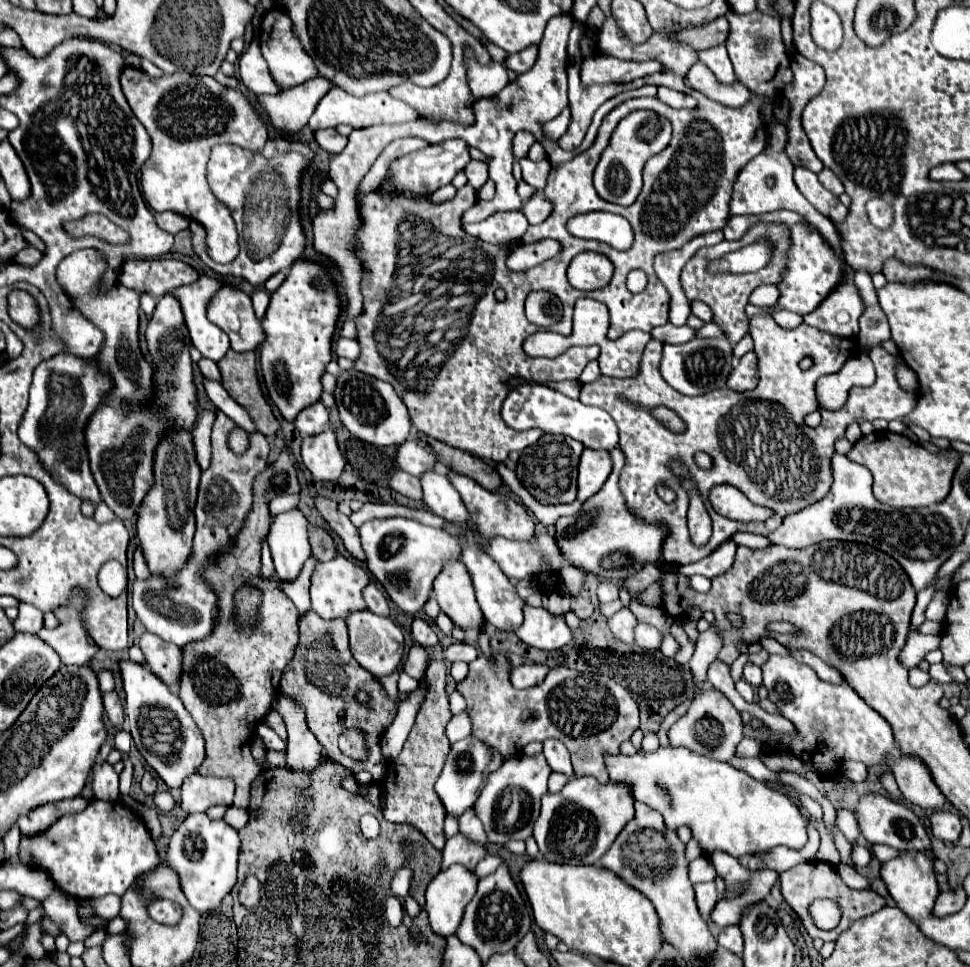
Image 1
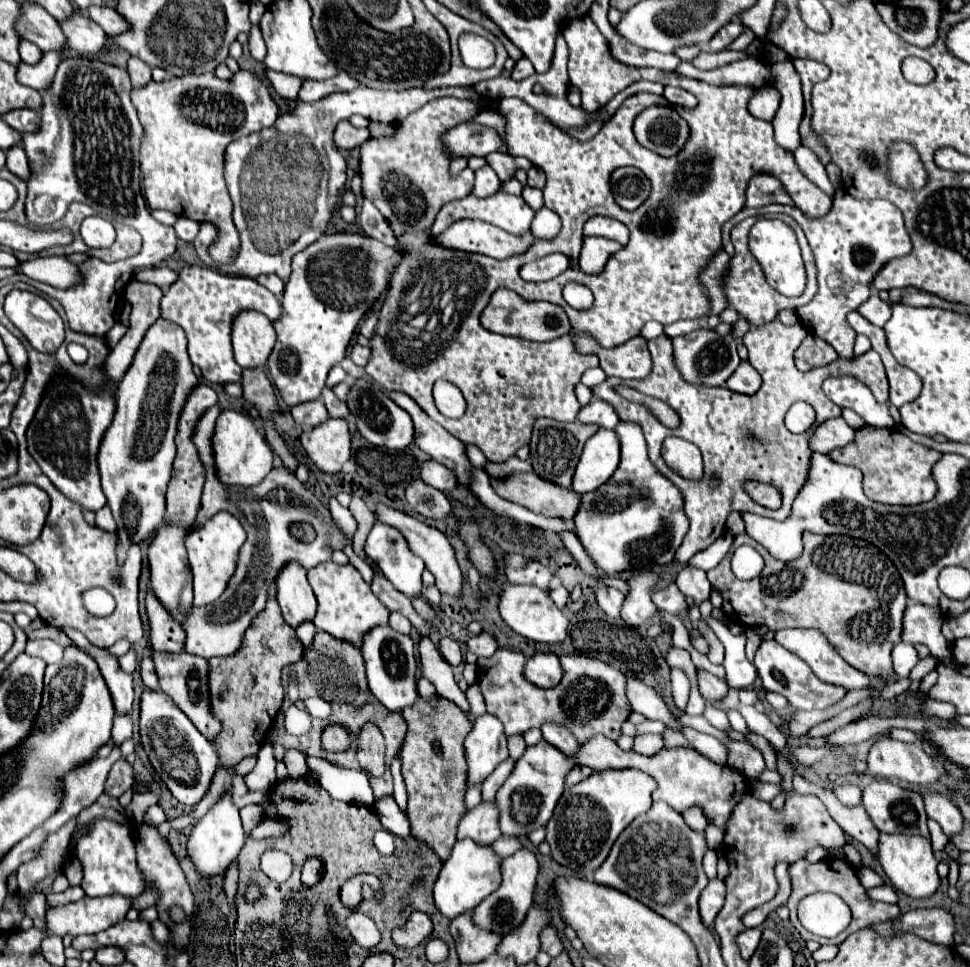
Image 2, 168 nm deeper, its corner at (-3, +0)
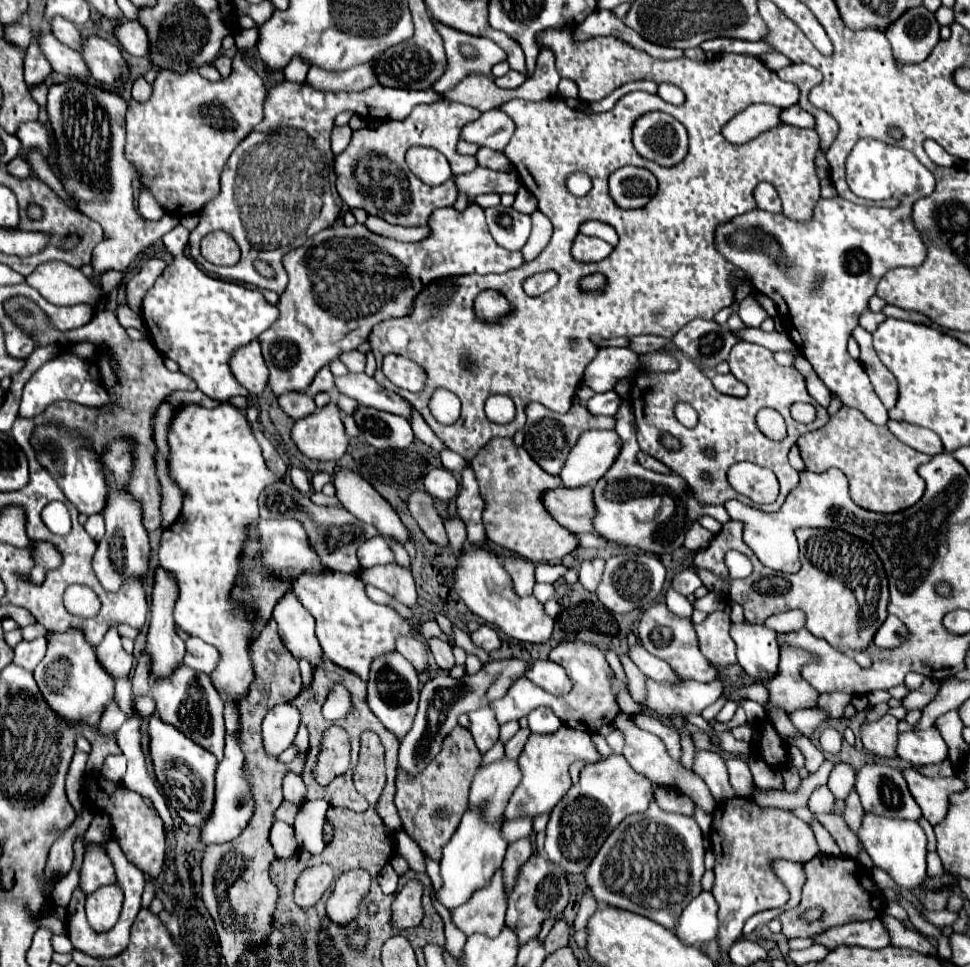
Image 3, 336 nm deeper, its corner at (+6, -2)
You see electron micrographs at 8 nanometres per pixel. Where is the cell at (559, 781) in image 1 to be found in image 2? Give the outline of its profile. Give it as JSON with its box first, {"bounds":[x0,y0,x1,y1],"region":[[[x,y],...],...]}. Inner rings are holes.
{"bounds":[566,766,592,786],"region":[[[575,766],[566,776],[566,786],[573,786],[592,774],[592,769],[587,766]]]}

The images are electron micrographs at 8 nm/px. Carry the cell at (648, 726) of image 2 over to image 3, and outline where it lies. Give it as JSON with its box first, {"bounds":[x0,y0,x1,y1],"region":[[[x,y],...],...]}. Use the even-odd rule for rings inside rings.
{"bounds":[606,730,624,754],"region":[[[614,730],[609,736],[606,737],[606,741],[614,754],[622,754],[624,747],[624,736],[618,731]]]}

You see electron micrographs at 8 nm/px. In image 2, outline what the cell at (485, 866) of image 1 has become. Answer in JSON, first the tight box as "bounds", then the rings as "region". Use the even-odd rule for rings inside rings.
{"bounds":[491,836,523,858],"region":[[[501,836],[501,838],[499,838],[495,844],[491,844],[491,846],[493,846],[495,852],[499,852],[501,858],[507,858],[507,856],[511,856],[511,854],[515,854],[517,850],[523,848],[517,836]]]}

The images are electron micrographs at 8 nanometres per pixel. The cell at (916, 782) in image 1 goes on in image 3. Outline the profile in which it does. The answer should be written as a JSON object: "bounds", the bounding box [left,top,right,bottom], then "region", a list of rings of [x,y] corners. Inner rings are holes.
{"bounds":[862,714,898,758],"region":[[[892,714],[882,716],[878,722],[862,724],[862,744],[868,752],[880,758],[898,758],[896,746],[898,746],[898,718]]]}

